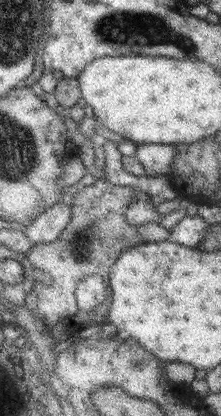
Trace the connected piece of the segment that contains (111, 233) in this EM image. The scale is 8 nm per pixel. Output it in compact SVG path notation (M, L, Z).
M96 179L90 186L80 186L78 192L70 203L71 214L68 226L62 230L56 240L49 243L33 244L26 253L26 257L33 267L48 273L52 279L50 285L43 285L38 280L33 280L32 293L37 299L37 306L30 312L44 326L54 326L60 318L74 318L79 321L98 323L108 322L108 304L110 292L105 290L104 301L90 312L82 315L76 304L75 284L86 276L96 274L102 276L105 286L108 286L108 268L114 264L120 252L130 246L143 242L143 238L136 234L136 226L126 222L125 212L132 202L134 189L131 187L112 186L104 179Z

